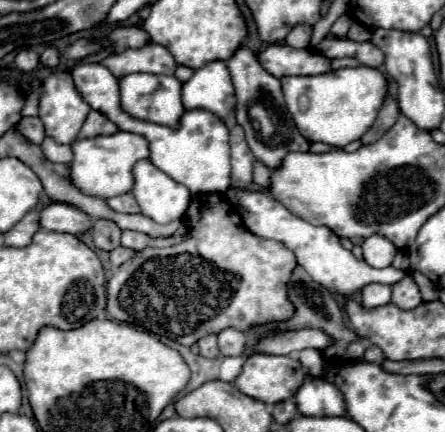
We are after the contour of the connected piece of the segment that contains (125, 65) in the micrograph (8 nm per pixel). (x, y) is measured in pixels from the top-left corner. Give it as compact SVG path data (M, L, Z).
M146 43L140 49L124 49L102 61L114 77L122 79L130 73L154 73L154 75L174 75L176 61L168 49L158 43Z

